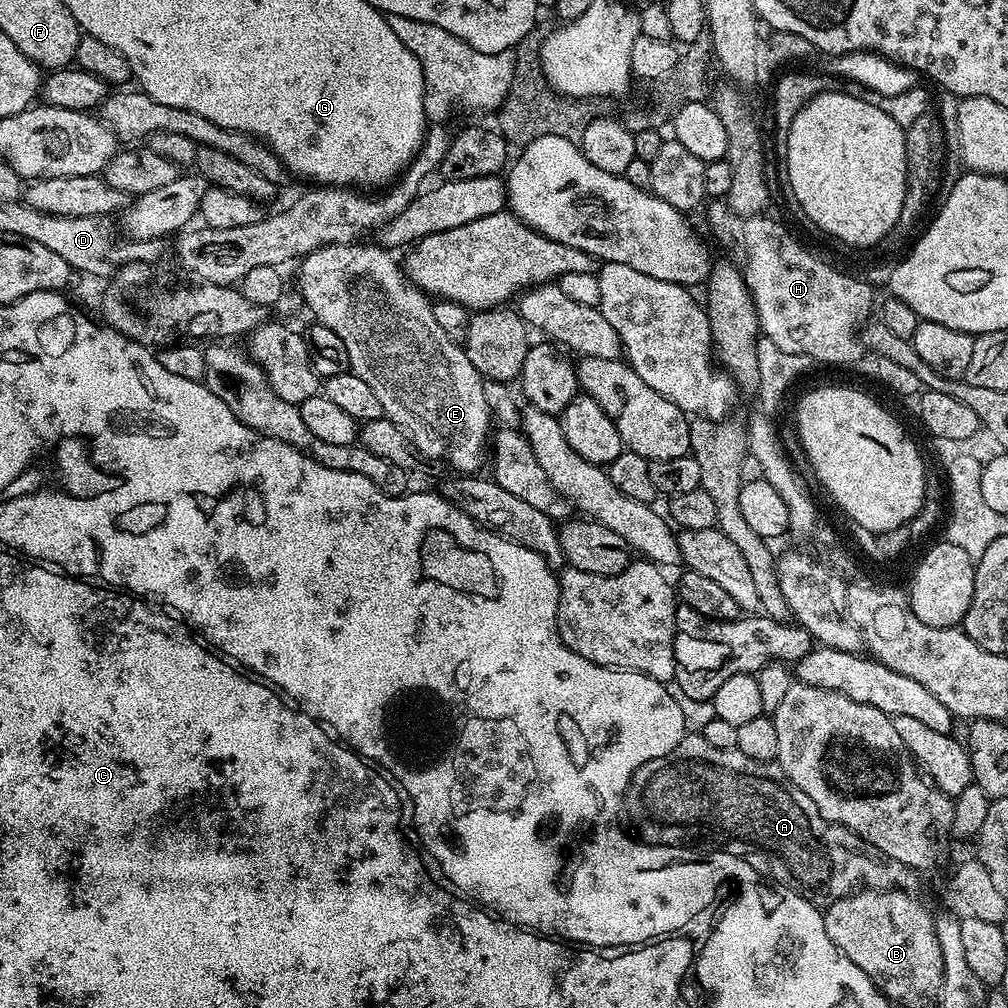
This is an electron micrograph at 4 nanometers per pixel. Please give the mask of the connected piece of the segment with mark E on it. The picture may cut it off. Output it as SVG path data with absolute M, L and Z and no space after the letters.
M357 242L355 244L331 244L330 246L322 246L318 250L309 252L307 256L299 261L300 264L300 292L304 295L304 300L308 303L308 308L312 311L312 320L317 324L326 326L326 330L334 330L334 334L338 334L338 338L342 338L342 343L346 346L346 358L348 359L348 367L358 378L362 378L362 382L366 382L366 386L370 386L370 390L374 390L374 395L378 398L378 402L382 402L382 410L385 417L393 420L396 425L412 439L412 445L420 451L421 457L432 460L445 460L450 467L456 468L460 474L476 474L481 471L480 468L486 464L486 449L490 444L490 431L488 432L488 420L490 421L490 410L486 406L486 394L484 393L485 379L480 375L478 370L474 370L474 366L470 362L470 358L465 354L463 347L457 341L446 338L442 326L438 326L438 322L434 322L434 314L432 313L432 304L429 297L421 292L415 284L411 283L402 271L398 260L395 260L391 251L385 250L379 246L364 246L364 243Z

